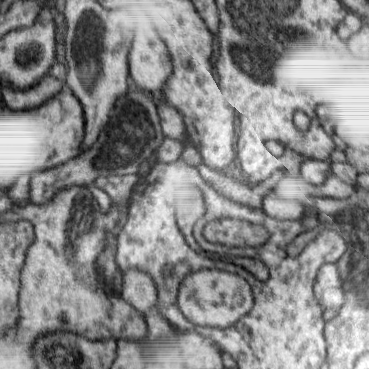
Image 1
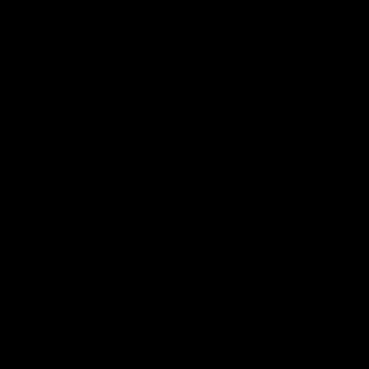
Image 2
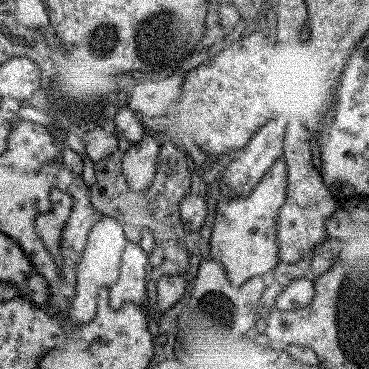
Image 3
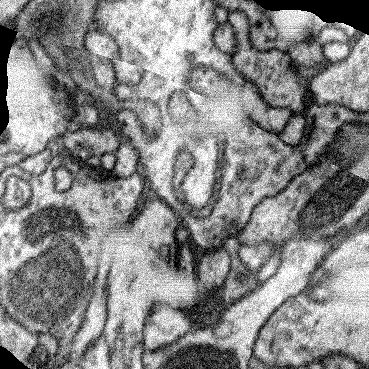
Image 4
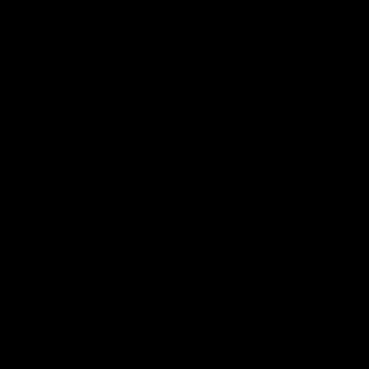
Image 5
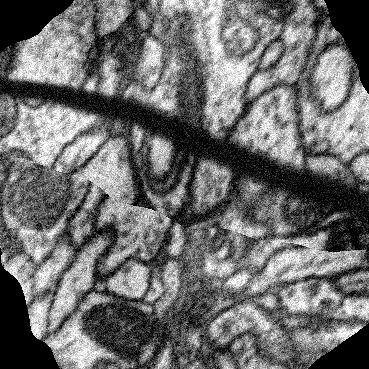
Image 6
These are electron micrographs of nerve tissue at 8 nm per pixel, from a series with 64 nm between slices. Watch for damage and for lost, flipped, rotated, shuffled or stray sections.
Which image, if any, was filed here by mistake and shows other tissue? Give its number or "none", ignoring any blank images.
3

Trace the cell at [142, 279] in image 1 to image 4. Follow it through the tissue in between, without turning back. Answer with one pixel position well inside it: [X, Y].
[270, 118]

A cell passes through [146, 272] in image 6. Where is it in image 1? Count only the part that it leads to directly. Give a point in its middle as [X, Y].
[149, 61]

